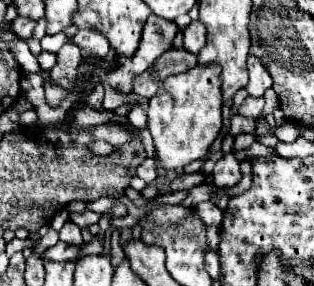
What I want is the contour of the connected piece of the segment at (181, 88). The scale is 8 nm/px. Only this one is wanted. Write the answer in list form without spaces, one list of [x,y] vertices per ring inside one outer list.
[[[196,64],[194,68],[168,76],[164,84],[158,88],[156,96],[150,98],[150,110],[148,110],[148,130],[154,138],[154,148],[156,148],[156,158],[162,162],[166,170],[182,170],[186,164],[200,160],[208,154],[212,142],[216,140],[220,128],[222,128],[222,78],[220,78],[220,66],[210,64],[210,66],[200,66]]]

